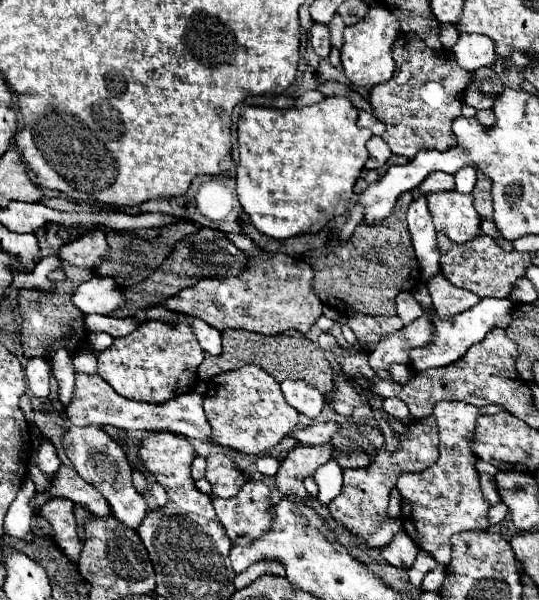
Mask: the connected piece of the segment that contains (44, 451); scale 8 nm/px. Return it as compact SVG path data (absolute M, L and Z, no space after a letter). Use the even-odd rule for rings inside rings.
M43 443L43 447L41 447L37 453L33 453L31 461L33 461L45 475L49 475L49 477L55 475L55 473L59 471L59 467L61 467L61 461L59 461L59 457L57 457L57 451L53 449L51 443Z

